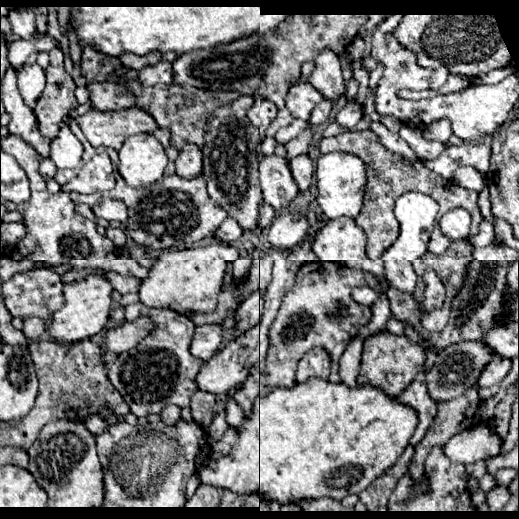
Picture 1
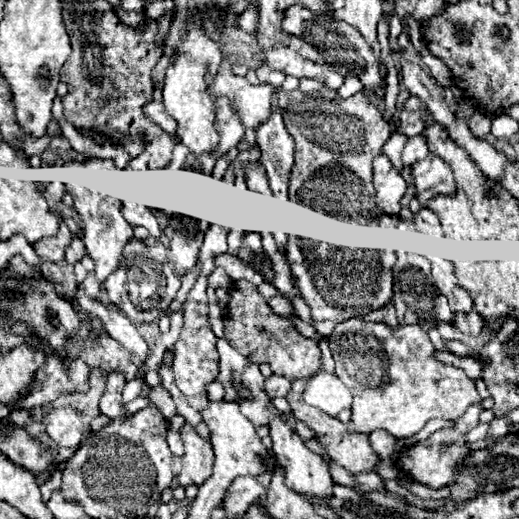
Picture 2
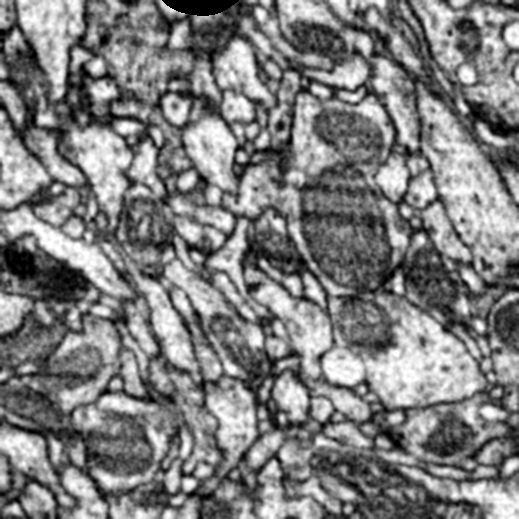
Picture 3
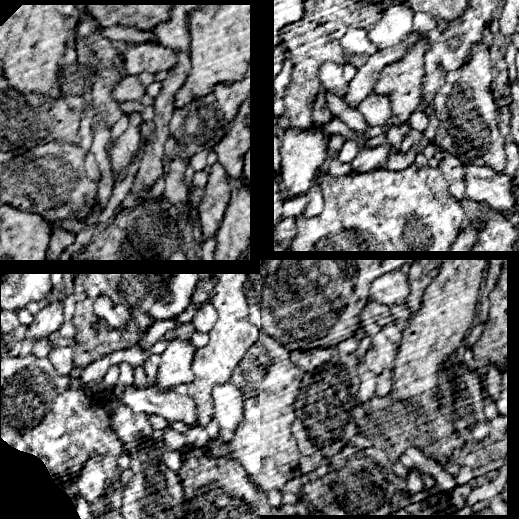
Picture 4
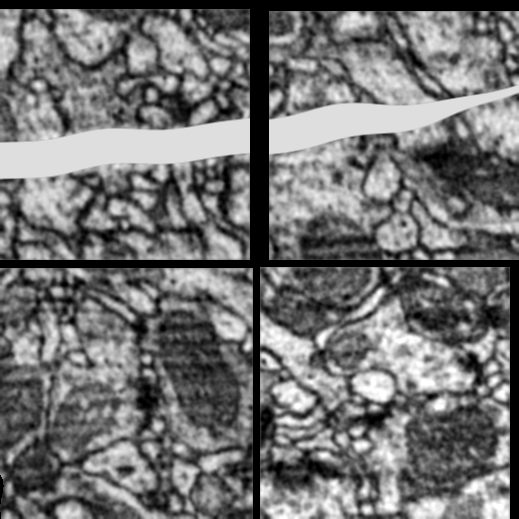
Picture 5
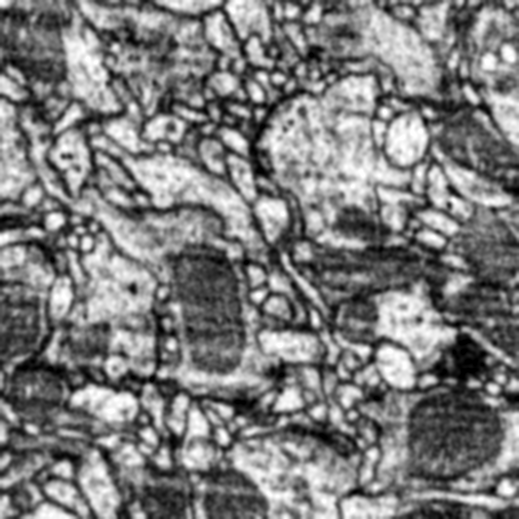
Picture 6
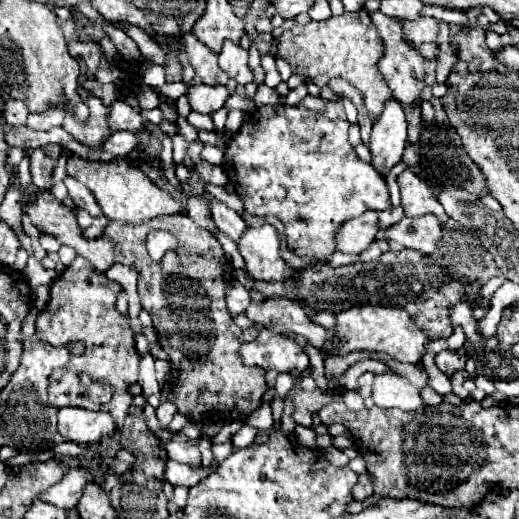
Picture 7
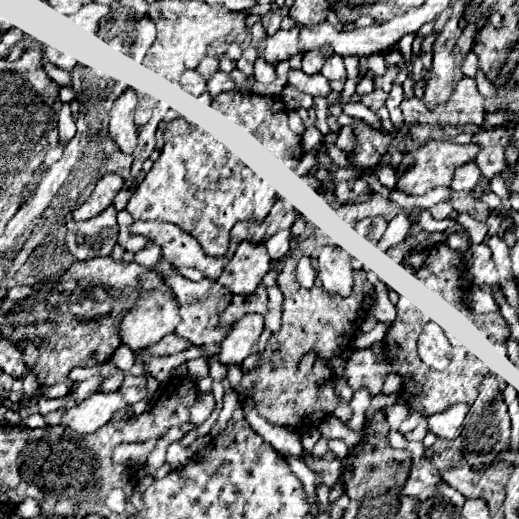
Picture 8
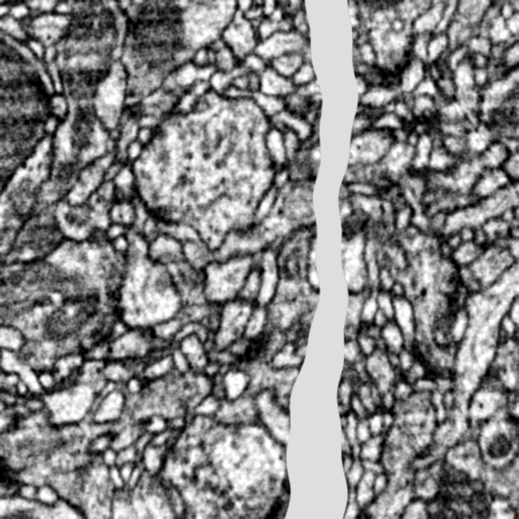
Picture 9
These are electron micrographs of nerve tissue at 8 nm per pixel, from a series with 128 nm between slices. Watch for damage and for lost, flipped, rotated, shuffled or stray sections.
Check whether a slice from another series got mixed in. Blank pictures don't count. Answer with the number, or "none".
1

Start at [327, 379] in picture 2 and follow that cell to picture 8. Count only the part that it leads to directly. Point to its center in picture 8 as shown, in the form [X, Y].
[91, 414]

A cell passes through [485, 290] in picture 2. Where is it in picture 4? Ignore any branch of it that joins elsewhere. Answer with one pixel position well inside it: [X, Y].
[449, 305]

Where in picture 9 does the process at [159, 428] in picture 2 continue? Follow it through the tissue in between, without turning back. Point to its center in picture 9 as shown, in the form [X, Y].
[492, 394]

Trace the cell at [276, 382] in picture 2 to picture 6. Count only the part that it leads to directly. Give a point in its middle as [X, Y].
[278, 307]

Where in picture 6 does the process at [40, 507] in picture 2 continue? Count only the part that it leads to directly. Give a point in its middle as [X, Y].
[93, 474]

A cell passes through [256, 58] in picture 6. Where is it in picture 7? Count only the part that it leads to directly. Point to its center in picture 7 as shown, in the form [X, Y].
[234, 60]

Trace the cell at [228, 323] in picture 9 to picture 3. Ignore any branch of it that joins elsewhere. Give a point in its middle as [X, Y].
[291, 396]

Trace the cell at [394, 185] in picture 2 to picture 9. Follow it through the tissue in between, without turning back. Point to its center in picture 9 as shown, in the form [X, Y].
[108, 100]

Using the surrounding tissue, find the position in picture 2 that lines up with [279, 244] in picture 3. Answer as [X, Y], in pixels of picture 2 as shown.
[271, 274]

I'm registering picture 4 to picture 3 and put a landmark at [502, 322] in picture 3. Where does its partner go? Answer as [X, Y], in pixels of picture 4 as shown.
[345, 468]

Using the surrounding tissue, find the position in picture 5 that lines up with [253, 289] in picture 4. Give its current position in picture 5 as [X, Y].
[277, 314]

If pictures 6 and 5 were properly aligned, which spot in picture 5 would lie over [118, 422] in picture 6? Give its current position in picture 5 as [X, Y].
[124, 484]

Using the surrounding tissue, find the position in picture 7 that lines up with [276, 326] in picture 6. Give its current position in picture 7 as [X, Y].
[257, 346]

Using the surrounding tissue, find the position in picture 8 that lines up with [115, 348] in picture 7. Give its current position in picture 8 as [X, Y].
[399, 354]

